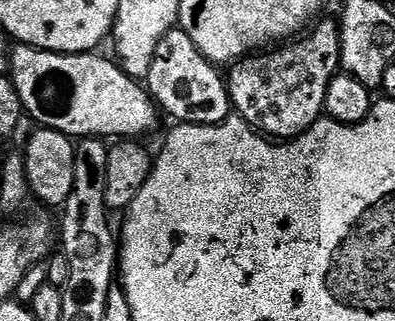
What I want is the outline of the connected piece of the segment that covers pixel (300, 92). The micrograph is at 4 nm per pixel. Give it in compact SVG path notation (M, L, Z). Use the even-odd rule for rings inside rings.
M322 18L304 37L286 42L276 49L269 49L264 53L254 53L244 59L238 59L228 68L227 86L232 110L240 118L246 119L254 131L270 140L298 139L304 131L311 129L311 125L315 125L317 120L325 115L327 87L341 71L341 29L336 18L324 19Z

